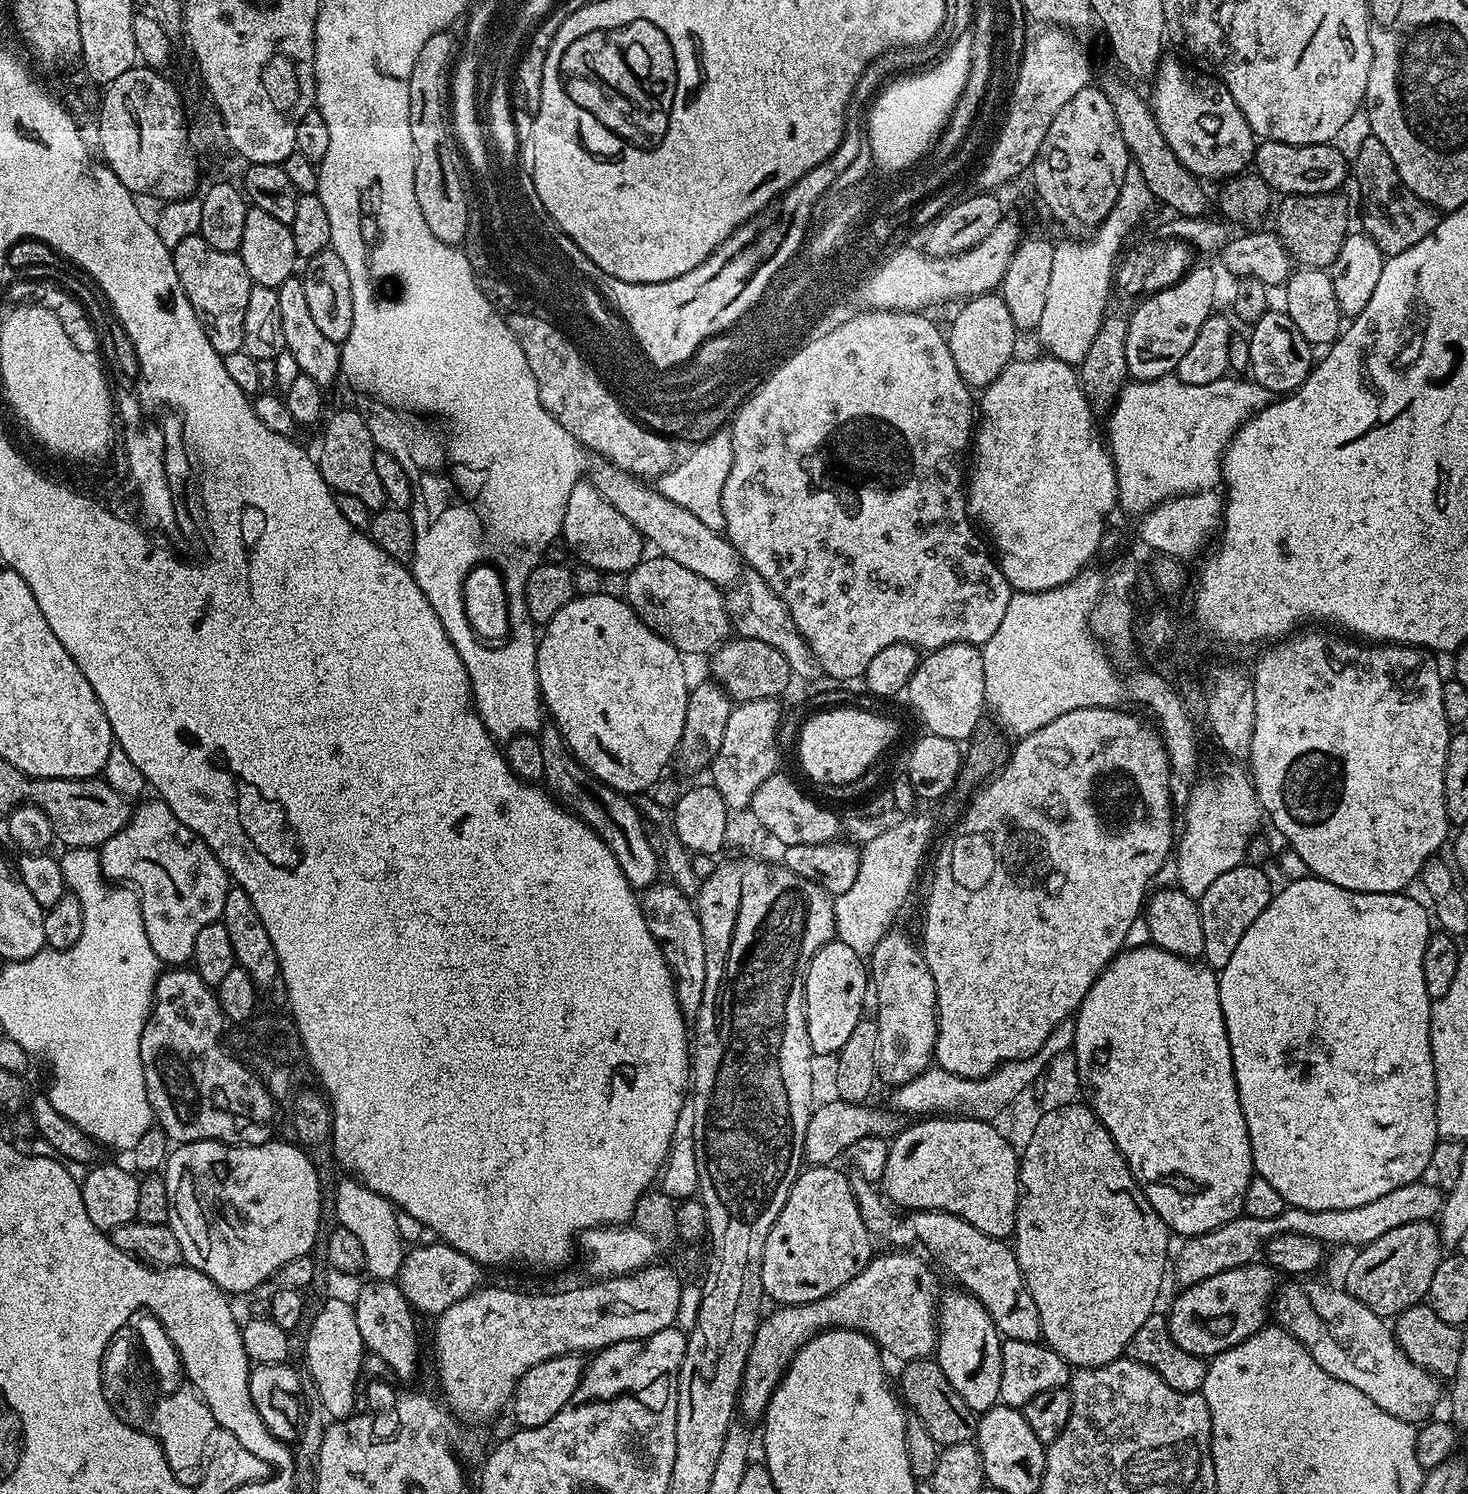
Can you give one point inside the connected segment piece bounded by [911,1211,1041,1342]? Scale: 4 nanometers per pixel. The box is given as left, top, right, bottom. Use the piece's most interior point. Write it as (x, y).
(985, 1267)

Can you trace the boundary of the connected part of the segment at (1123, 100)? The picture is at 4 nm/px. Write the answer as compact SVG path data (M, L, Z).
M1120 80L1103 81L1102 87L1106 98L1110 98L1110 106L1114 106L1114 118L1118 122L1118 130L1122 130L1122 138L1128 147L1128 155L1138 166L1142 172L1142 178L1145 179L1146 186L1152 192L1153 197L1157 201L1159 199L1168 208L1173 208L1173 213L1180 216L1202 216L1209 211L1208 209L1208 196L1204 193L1205 185L1192 173L1186 170L1186 166L1182 166L1182 162L1178 162L1178 158L1170 146L1166 146L1166 138L1162 138L1162 130L1158 130L1158 124L1152 114L1149 101L1144 100L1131 88L1131 83L1123 84Z

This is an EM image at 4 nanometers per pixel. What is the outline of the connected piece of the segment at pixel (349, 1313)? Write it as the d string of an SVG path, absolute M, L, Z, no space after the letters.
M330 1298L314 1318L310 1326L309 1341L306 1342L303 1363L308 1364L307 1375L318 1386L318 1400L333 1421L345 1420L355 1413L355 1384L362 1380L360 1367L364 1364L366 1349L362 1333L358 1331L356 1309L344 1300Z

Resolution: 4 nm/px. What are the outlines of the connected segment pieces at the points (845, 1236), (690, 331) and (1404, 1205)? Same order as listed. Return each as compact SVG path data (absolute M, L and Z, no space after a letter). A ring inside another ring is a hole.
M808 1166L796 1177L794 1186L786 1198L786 1206L778 1214L770 1234L766 1238L766 1250L762 1254L762 1286L769 1301L777 1300L780 1306L805 1304L818 1298L826 1298L838 1286L846 1286L850 1278L859 1274L871 1262L874 1236L868 1232L866 1222L859 1213L858 1202L851 1190L847 1175L840 1173L836 1166Z
M767 207L757 212L752 219L735 228L694 270L682 274L666 282L622 282L622 278L614 278L614 274L606 274L602 266L594 266L590 258L578 245L568 240L566 251L608 296L628 316L630 328L636 328L636 336L640 336L640 344L648 348L648 356L652 360L660 360L660 364L673 364L683 360L692 350L692 336L696 336L696 316L714 316L712 308L736 308L736 304L744 304L744 300L736 300L740 296L740 288L744 288L744 280L748 280L748 272L764 261L764 256L776 248L776 212Z
M1417 1182L1398 1186L1398 1190L1382 1194L1382 1198L1374 1198L1374 1202L1366 1202L1366 1206L1350 1210L1306 1210L1288 1206L1282 1214L1278 1214L1278 1218L1250 1218L1241 1214L1206 1234L1189 1236L1181 1243L1184 1245L1181 1246L1180 1253L1177 1256L1175 1253L1174 1256L1176 1280L1180 1286L1189 1288L1219 1272L1251 1264L1257 1259L1256 1251L1259 1248L1261 1251L1278 1234L1306 1234L1306 1238L1314 1238L1325 1246L1349 1244L1352 1250L1359 1250L1382 1238L1386 1230L1398 1230L1398 1226L1406 1226L1410 1222L1439 1217L1445 1199L1445 1193L1437 1185Z

